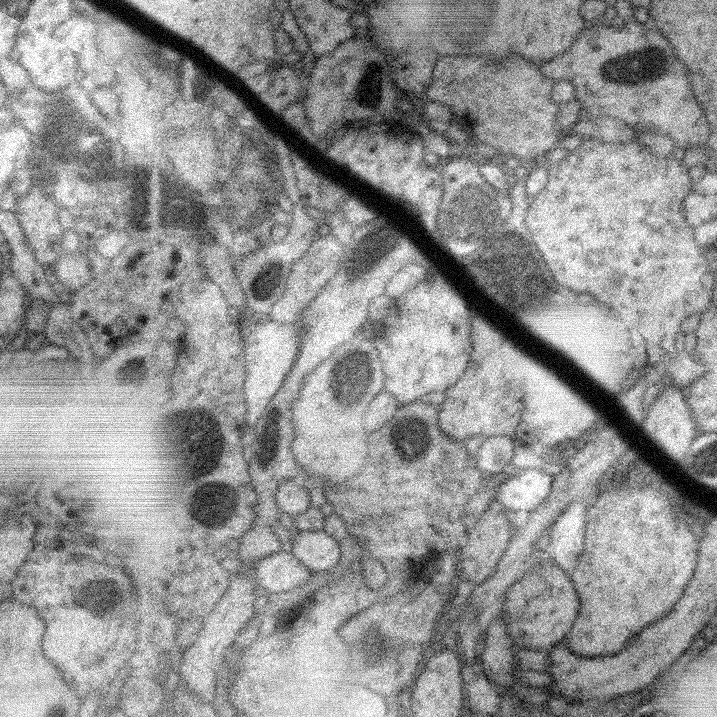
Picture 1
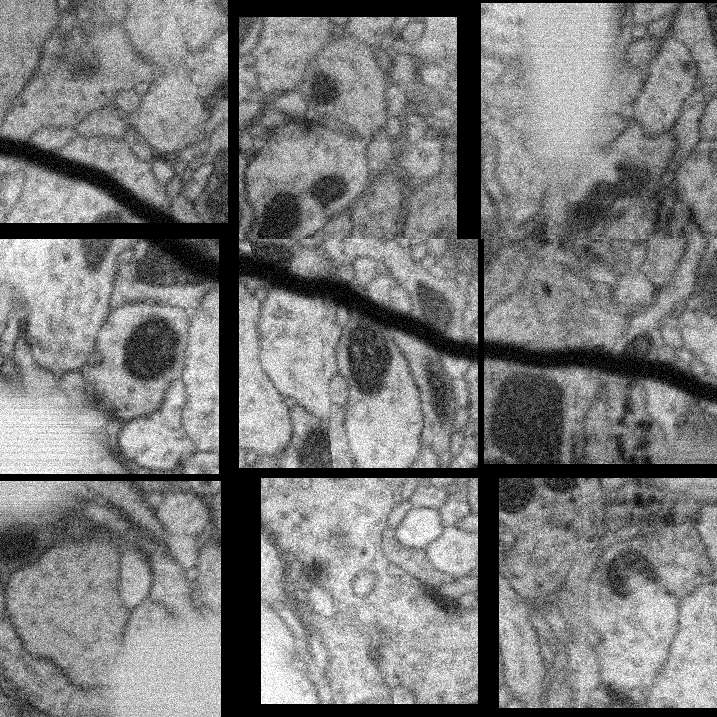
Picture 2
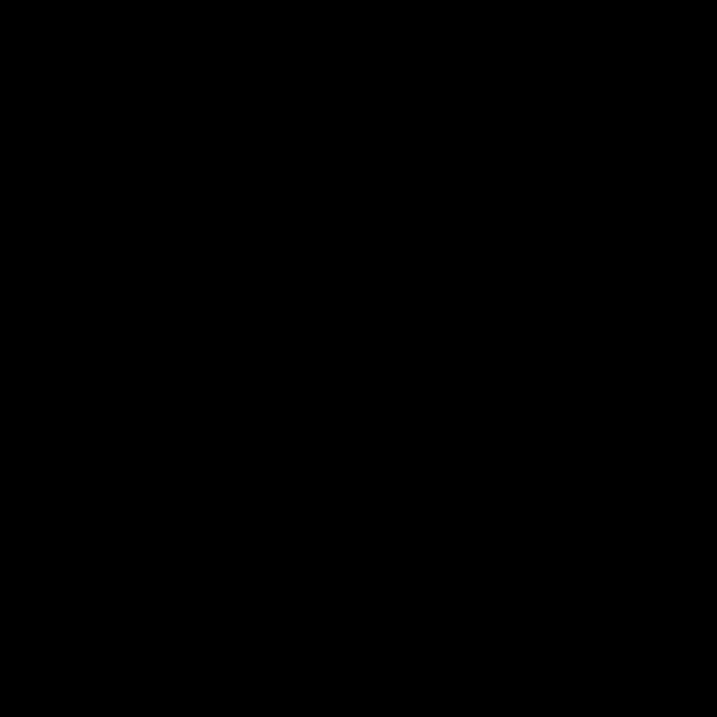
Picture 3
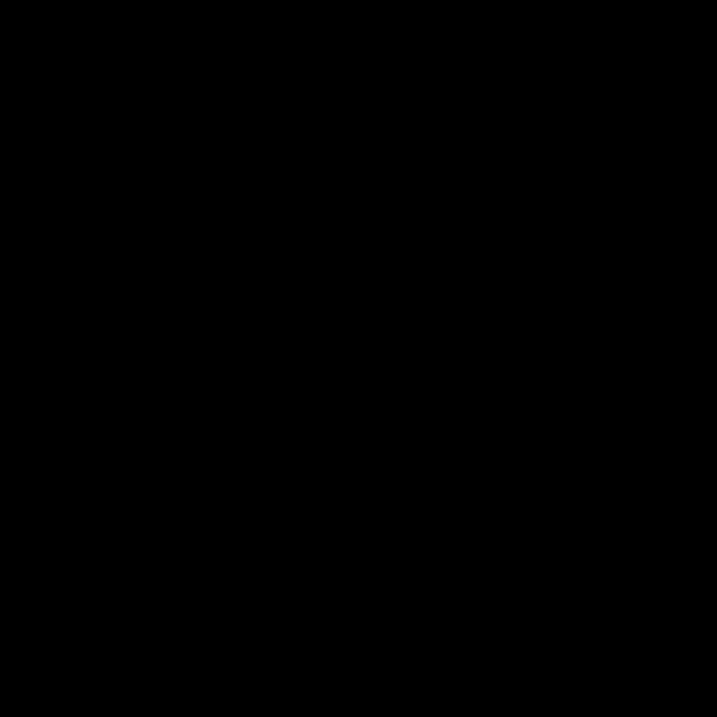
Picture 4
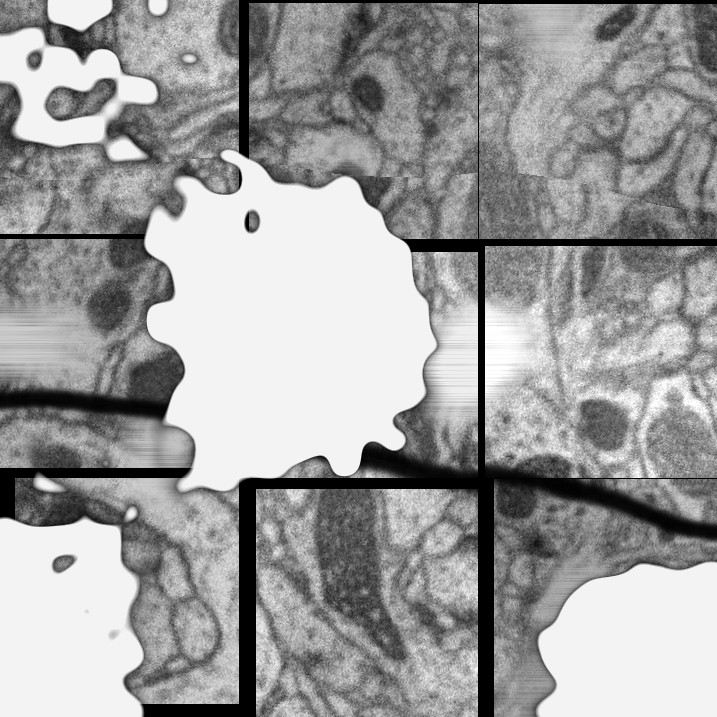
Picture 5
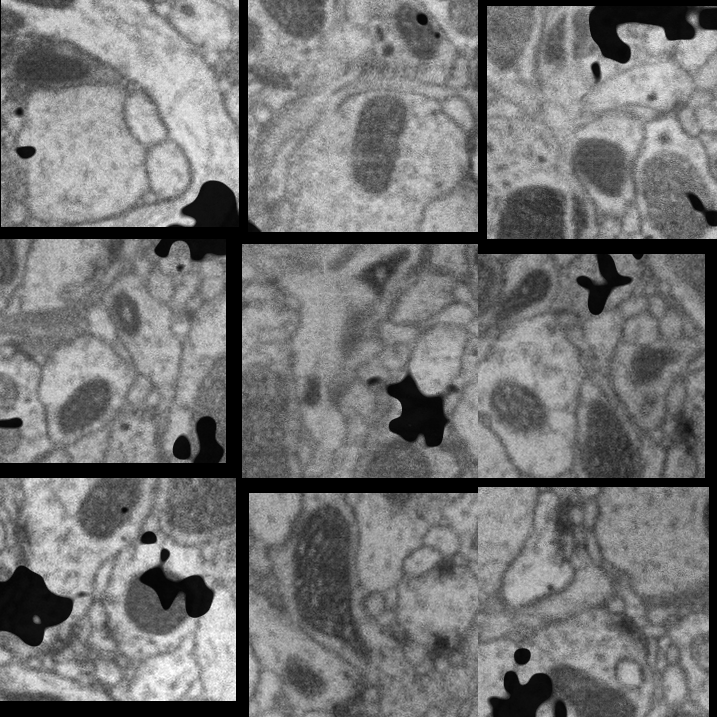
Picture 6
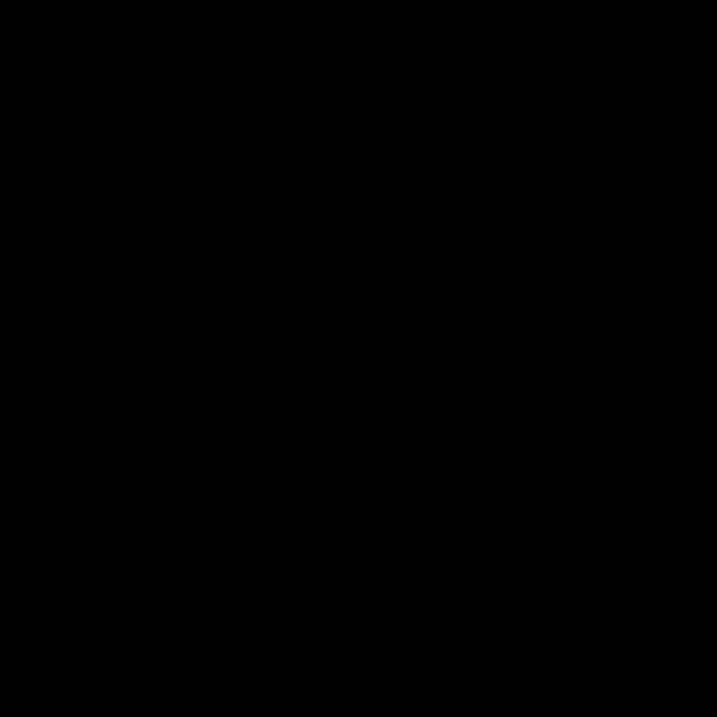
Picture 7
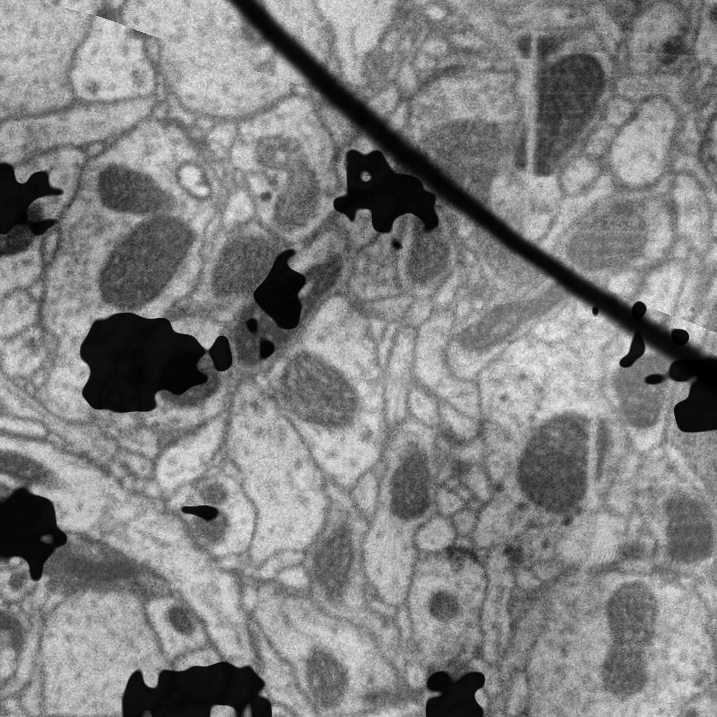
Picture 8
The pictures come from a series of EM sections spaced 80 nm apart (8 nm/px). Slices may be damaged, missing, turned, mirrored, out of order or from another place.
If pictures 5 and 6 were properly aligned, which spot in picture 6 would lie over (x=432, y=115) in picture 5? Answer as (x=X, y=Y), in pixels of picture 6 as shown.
(x=185, y=330)

